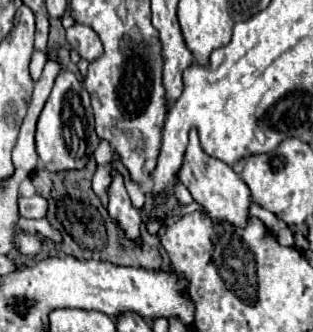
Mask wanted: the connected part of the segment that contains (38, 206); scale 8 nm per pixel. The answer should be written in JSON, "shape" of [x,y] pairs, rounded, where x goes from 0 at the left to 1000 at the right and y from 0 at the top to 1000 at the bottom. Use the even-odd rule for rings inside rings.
{"shape":[[[131,587],[61,593],[61,648],[80,660],[137,660],[150,642],[150,605]]]}

